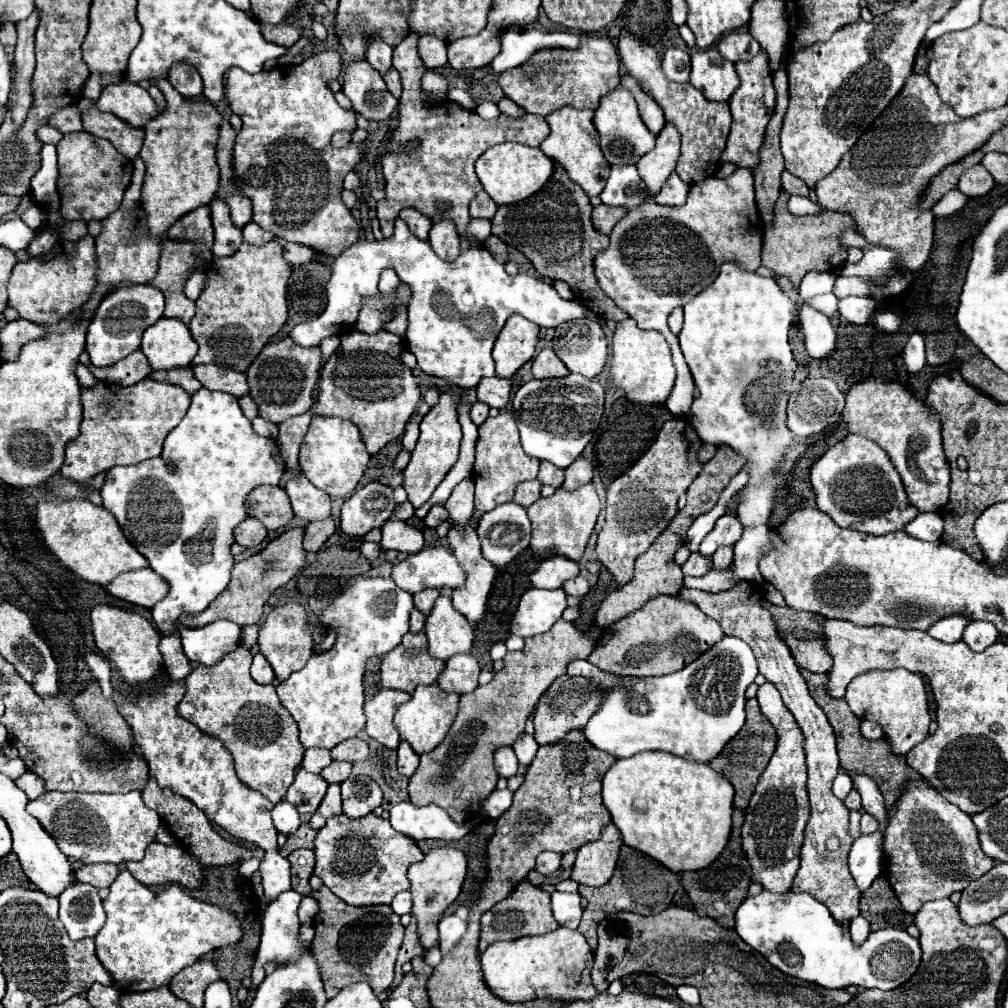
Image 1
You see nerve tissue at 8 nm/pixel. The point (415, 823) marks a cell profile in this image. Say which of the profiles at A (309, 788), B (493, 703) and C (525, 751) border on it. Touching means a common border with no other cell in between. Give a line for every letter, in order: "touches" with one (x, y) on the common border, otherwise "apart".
A: apart
B: touches (442, 808)
C: apart

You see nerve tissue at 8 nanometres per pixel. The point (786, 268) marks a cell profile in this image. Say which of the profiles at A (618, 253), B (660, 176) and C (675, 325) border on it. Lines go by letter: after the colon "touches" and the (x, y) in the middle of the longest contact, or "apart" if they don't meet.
A: touches (762, 244)
B: apart
C: apart

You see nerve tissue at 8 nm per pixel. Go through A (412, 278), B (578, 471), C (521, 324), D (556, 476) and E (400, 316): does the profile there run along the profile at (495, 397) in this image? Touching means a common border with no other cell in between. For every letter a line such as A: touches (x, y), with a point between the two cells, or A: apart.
A: touches (484, 377)
B: apart
C: touches (501, 377)
D: apart
E: apart

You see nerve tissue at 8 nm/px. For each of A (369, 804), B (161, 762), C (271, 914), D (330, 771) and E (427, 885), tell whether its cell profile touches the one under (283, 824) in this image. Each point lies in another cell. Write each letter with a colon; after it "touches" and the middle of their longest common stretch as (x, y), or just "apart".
A: apart
B: touches (272, 820)
C: apart
D: apart
E: apart

